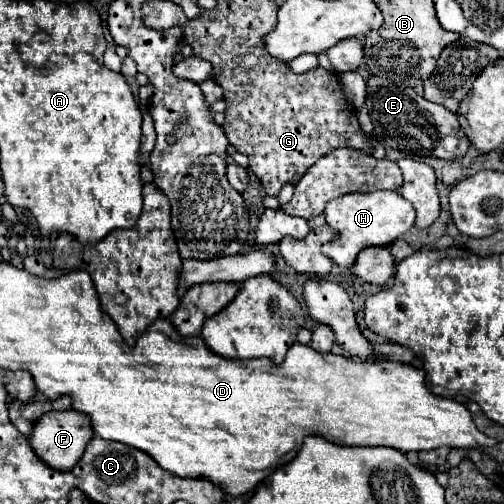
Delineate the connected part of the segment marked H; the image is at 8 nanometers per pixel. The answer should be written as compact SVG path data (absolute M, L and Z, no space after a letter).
M394 190L366 192L366 194L346 194L336 200L330 200L324 208L326 224L340 232L340 236L324 244L324 254L342 268L350 268L360 250L368 246L390 246L414 224L414 208L408 200Z

